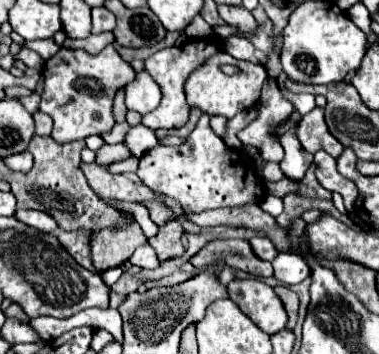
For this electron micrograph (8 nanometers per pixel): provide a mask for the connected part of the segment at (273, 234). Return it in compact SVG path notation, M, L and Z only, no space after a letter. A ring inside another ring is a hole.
M256 203L242 205L242 207L224 207L224 209L214 209L214 211L202 211L202 213L186 213L186 219L200 227L228 225L228 227L246 227L252 231L262 231L274 241L274 245L280 251L286 251L286 247L290 247L286 229L278 227L274 217L268 215L266 211L262 211L260 205L256 205Z

